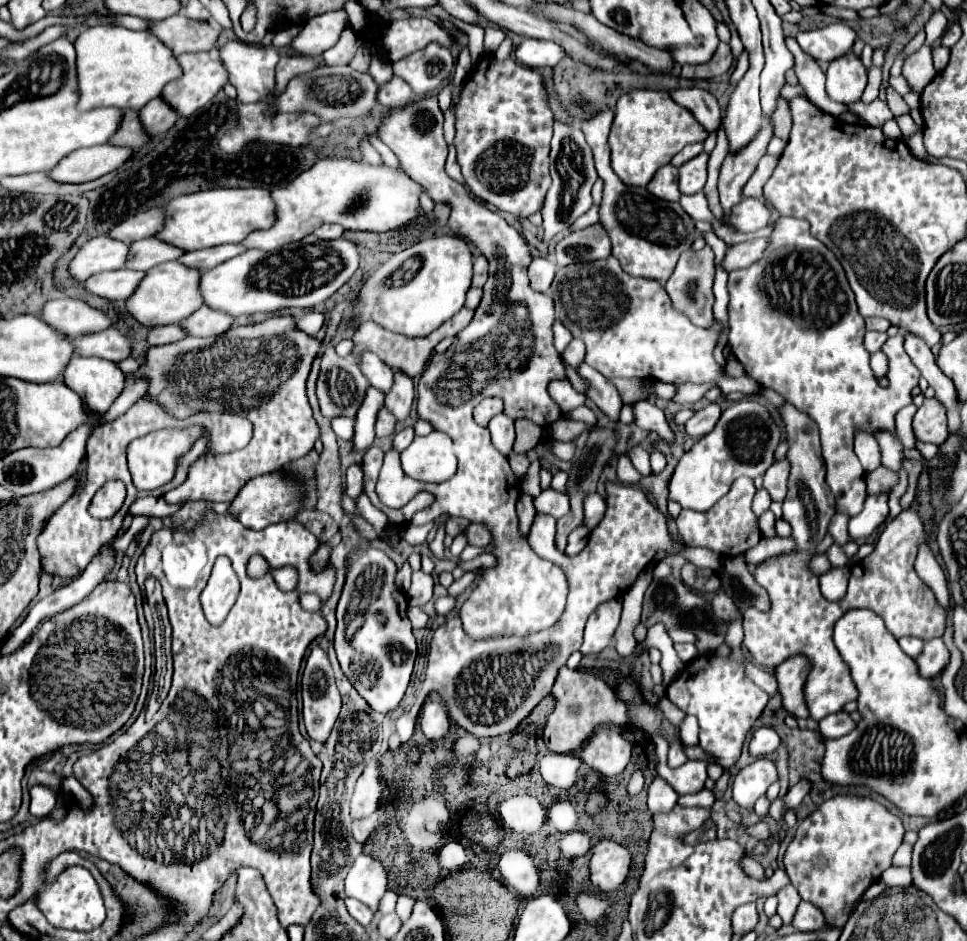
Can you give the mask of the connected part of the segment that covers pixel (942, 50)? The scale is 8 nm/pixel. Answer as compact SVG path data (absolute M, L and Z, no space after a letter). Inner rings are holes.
M940 45L940 47L934 47L932 49L932 59L934 59L934 67L936 71L942 71L946 65L948 65L948 59L950 59L950 49Z

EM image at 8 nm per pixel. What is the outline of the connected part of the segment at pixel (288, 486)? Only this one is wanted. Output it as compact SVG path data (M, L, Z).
M268 473L268 475L260 475L250 479L236 495L236 499L230 503L228 511L232 515L236 515L236 519L248 527L248 529L264 529L272 523L278 523L278 515L280 519L288 521L294 517L294 513L300 507L300 495L302 495L302 487L296 479L288 477L288 475L278 475L278 473Z

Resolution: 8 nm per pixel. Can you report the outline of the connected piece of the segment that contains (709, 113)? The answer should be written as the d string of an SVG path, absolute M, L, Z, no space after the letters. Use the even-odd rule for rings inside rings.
M676 89L670 95L678 105L686 107L708 133L716 133L720 129L722 111L718 107L718 101L708 91L704 91L704 89Z

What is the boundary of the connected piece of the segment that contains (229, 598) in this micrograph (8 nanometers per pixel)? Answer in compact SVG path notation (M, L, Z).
M218 557L212 569L212 575L208 579L208 585L200 595L200 601L204 605L204 615L212 625L218 625L226 619L230 607L238 597L238 589L240 589L240 583L230 565L230 559Z

